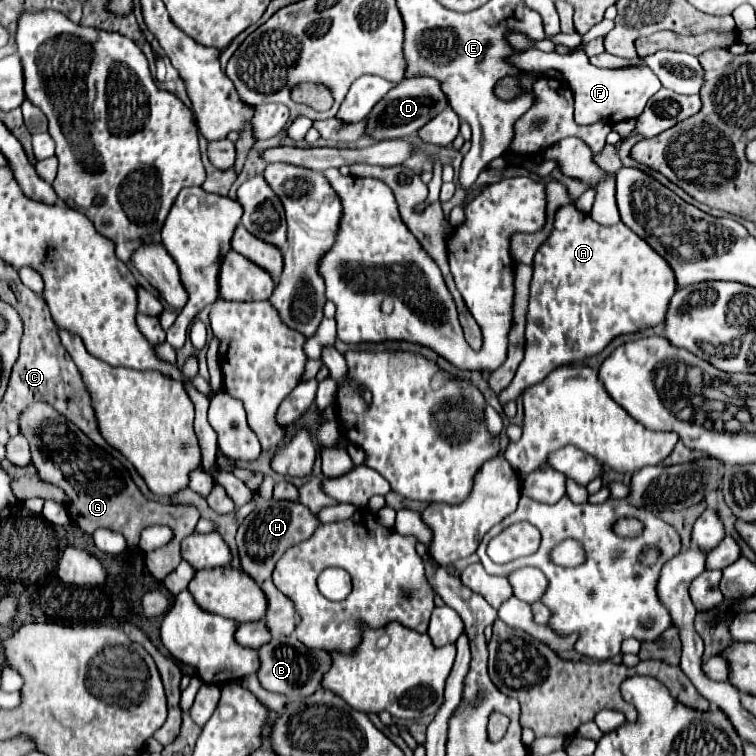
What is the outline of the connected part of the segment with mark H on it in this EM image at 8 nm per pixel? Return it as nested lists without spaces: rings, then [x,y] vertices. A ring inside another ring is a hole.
[[[258,501],[254,511],[240,523],[238,533],[236,533],[236,549],[240,555],[240,569],[244,573],[248,573],[258,585],[264,583],[266,579],[270,579],[280,555],[288,547],[308,539],[308,535],[312,535],[312,531],[316,527],[318,527],[318,519],[302,503]]]

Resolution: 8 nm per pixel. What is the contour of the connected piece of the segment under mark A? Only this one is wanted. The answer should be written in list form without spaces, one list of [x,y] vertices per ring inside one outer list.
[[[574,205],[556,211],[554,229],[536,251],[536,265],[530,281],[530,301],[526,313],[526,353],[512,383],[498,393],[500,407],[514,401],[526,387],[540,383],[550,371],[562,365],[580,363],[598,355],[618,335],[630,335],[664,321],[668,299],[676,293],[676,279],[664,259],[644,243],[622,221],[616,225],[600,225]]]

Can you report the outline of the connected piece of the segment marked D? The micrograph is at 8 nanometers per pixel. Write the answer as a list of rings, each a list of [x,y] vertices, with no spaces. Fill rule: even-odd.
[[[420,77],[420,79],[404,79],[398,83],[394,89],[390,89],[370,111],[366,117],[366,129],[364,135],[372,137],[374,141],[384,141],[384,139],[400,139],[416,133],[428,119],[436,117],[440,111],[448,107],[448,101],[444,99],[444,93],[440,91],[440,83],[436,83],[430,77]]]

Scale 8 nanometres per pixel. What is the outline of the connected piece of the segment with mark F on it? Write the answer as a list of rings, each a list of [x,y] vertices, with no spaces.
[[[530,49],[526,53],[518,53],[514,59],[516,67],[524,67],[528,73],[544,73],[550,69],[556,69],[564,75],[564,81],[568,81],[574,97],[574,117],[578,125],[592,125],[592,123],[618,123],[624,119],[634,119],[640,115],[648,99],[660,91],[658,77],[646,67],[646,65],[632,65],[622,69],[598,69],[590,63],[588,55],[584,51],[572,51],[566,55],[560,53],[544,53],[538,49]]]

